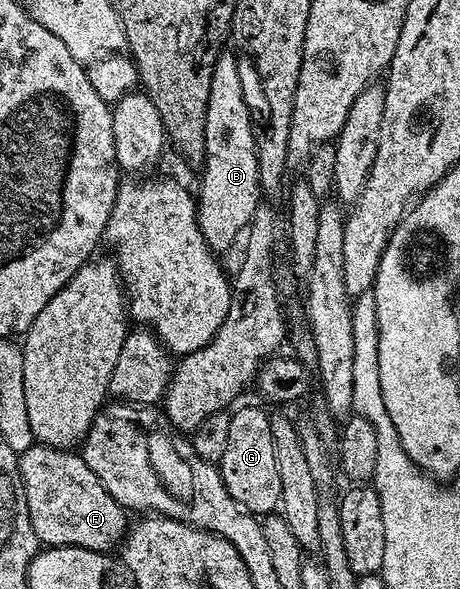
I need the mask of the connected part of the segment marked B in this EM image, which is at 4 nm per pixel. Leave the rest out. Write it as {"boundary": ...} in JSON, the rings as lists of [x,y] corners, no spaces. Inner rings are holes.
{"boundary":[[[229,53],[219,55],[211,78],[205,121],[205,161],[199,170],[201,195],[198,193],[195,198],[199,228],[214,252],[231,249],[233,241],[246,233],[263,198],[253,122],[249,119],[248,104],[241,99],[237,58]]]}

